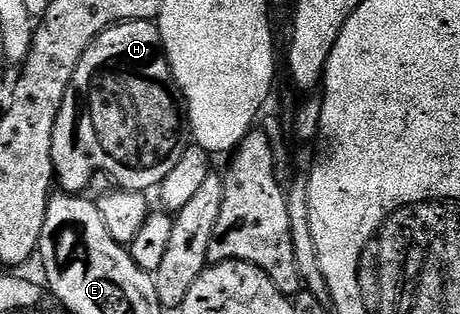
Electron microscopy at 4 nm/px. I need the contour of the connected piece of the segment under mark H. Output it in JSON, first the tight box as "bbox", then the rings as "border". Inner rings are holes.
{"bbox":[51,19,190,193],"border":[[[132,19],[129,23],[108,27],[89,46],[87,53],[83,53],[83,61],[79,61],[79,69],[75,69],[75,77],[63,97],[51,141],[54,160],[61,164],[78,159],[85,167],[113,175],[118,188],[149,193],[152,187],[153,190],[160,188],[190,144],[187,104],[171,73],[156,22]]]}

